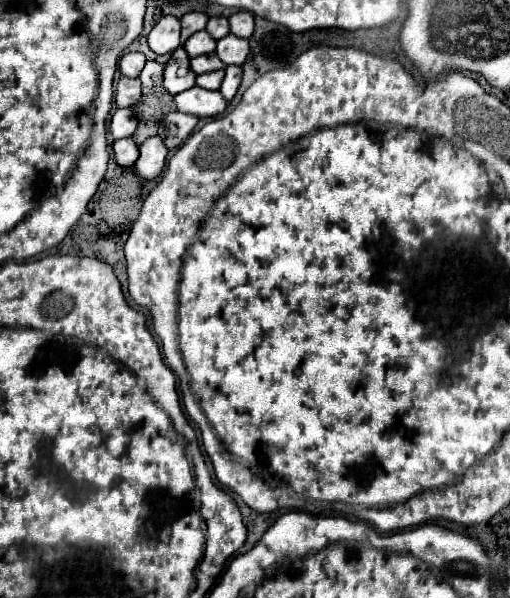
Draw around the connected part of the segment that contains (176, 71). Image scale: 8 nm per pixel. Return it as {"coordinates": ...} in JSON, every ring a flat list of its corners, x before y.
{"coordinates":[[177,48,169,62,165,64,165,74,163,74,163,86,169,94,179,94,183,90,189,90,195,86,195,74,189,66,189,56,183,48]]}

